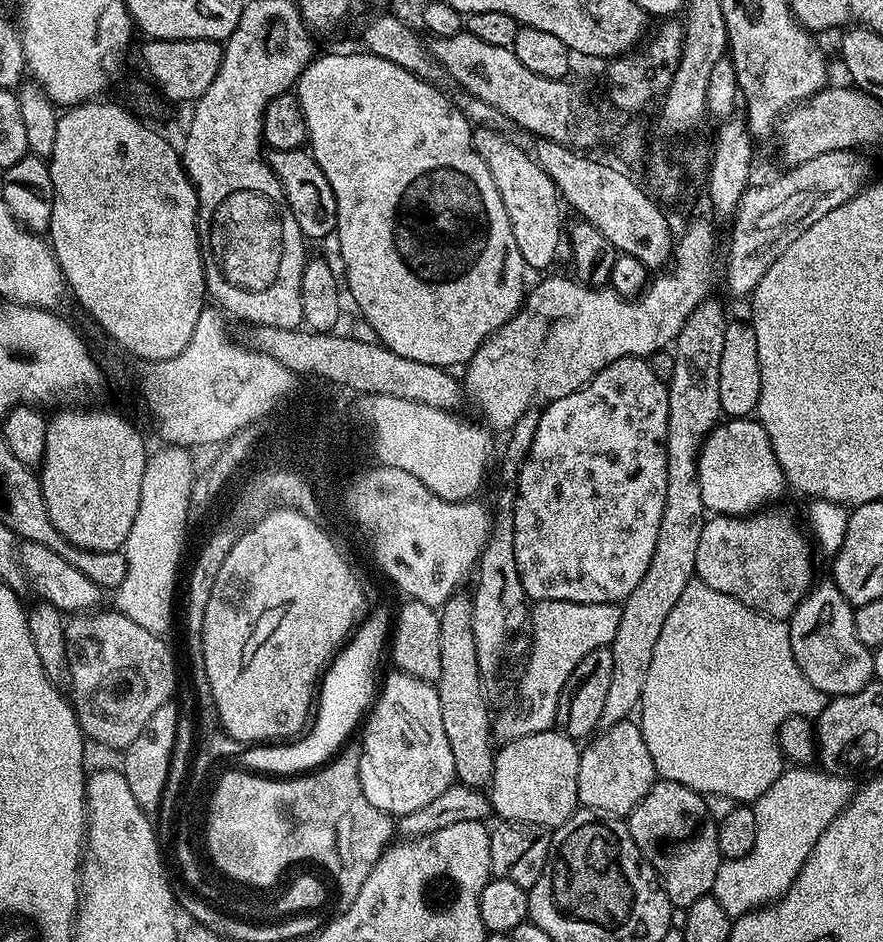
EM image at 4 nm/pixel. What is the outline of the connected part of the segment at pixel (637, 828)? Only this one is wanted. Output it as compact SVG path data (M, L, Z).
M657 779L646 798L642 798L642 802L638 802L638 806L634 806L634 810L626 817L630 838L634 838L638 850L655 870L673 909L676 910L686 910L694 902L698 902L698 898L709 895L714 886L714 878L718 878L718 866L722 863L722 857L716 837L717 821L714 816L712 820L712 812L708 809L707 802L709 803L701 793L692 788L682 786L673 780Z

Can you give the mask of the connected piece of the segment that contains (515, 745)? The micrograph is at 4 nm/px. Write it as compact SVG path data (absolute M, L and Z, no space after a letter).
M563 730L526 734L526 738L507 741L504 748L495 753L493 774L490 781L492 811L501 821L517 820L519 824L541 824L555 830L565 824L578 808L578 766L581 745Z

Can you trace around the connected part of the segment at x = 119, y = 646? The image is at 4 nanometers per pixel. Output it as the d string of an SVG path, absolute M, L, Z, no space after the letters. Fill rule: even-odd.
M93 610L87 614L76 614L71 617L72 621L67 621L68 629L68 680L72 684L73 696L70 696L70 703L76 710L76 721L80 723L80 731L84 733L89 741L97 740L100 744L105 744L108 748L117 748L123 750L130 746L130 742L134 742L134 738L138 738L138 734L142 734L142 730L146 730L146 722L150 722L154 710L158 710L158 706L169 703L173 699L172 691L176 688L176 660L172 657L172 652L168 649L167 639L164 636L155 636L150 630L142 630L142 626L138 626L138 622L130 622L130 618L126 618L122 613L109 610L109 612L100 612L101 610Z

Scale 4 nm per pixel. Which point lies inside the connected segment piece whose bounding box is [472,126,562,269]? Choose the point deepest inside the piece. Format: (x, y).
(532, 203)

